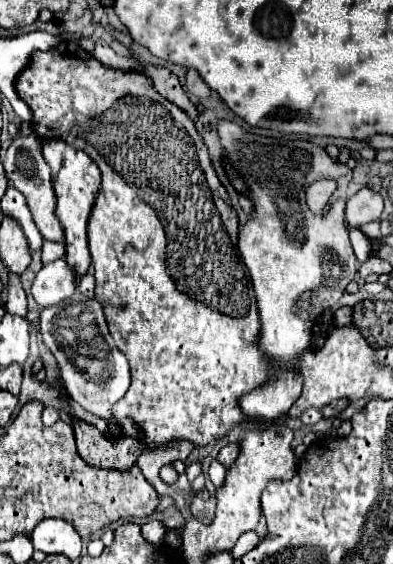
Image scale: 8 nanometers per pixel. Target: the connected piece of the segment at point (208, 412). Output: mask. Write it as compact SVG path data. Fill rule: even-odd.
M63 42L55 50L49 52L35 52L31 64L21 72L17 78L17 92L21 100L31 108L33 112L33 132L41 142L47 142L51 138L59 138L65 144L83 150L93 158L93 162L101 170L101 188L97 192L97 200L93 204L93 212L89 214L87 224L87 238L89 238L89 250L91 250L91 264L93 264L93 276L97 280L97 298L103 304L105 318L109 324L109 332L115 340L115 346L125 354L131 366L131 386L127 394L113 406L113 416L123 420L131 418L141 426L141 442L149 448L163 446L177 438L187 438L195 442L197 446L205 446L207 442L223 436L231 426L239 424L241 410L237 406L239 396L245 392L251 392L253 388L261 386L269 378L269 364L263 358L263 354L257 350L257 332L259 332L259 320L257 320L257 304L255 294L251 286L249 272L241 260L241 254L237 250L237 236L239 236L239 220L235 210L229 206L227 190L219 182L211 156L207 152L207 146L197 132L193 120L173 102L161 98L153 90L151 78L139 72L121 72L113 68L105 68L99 60L95 60L89 52L85 52L79 44Z

